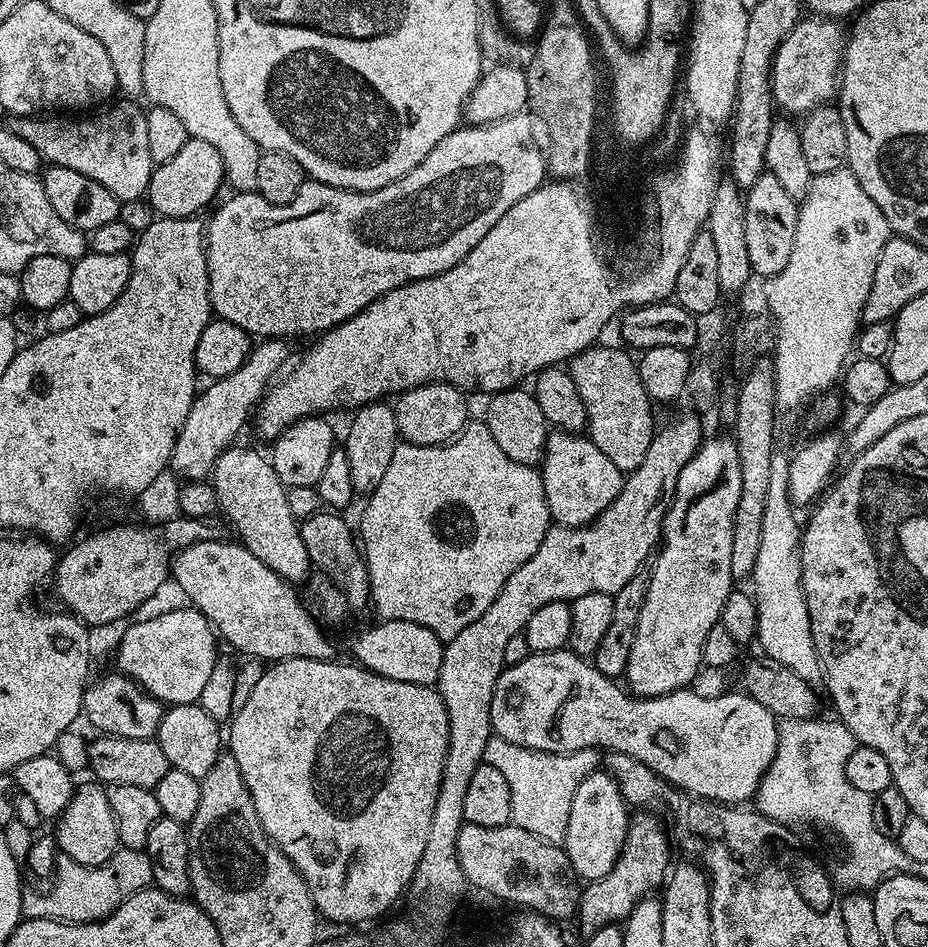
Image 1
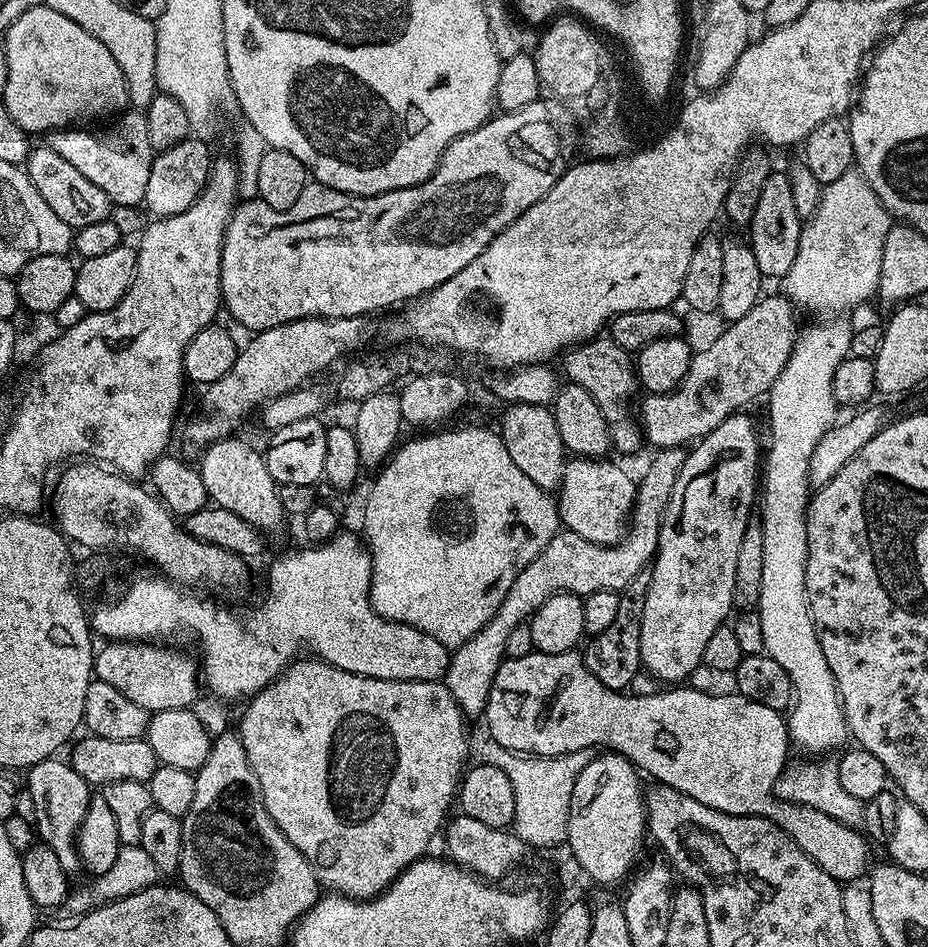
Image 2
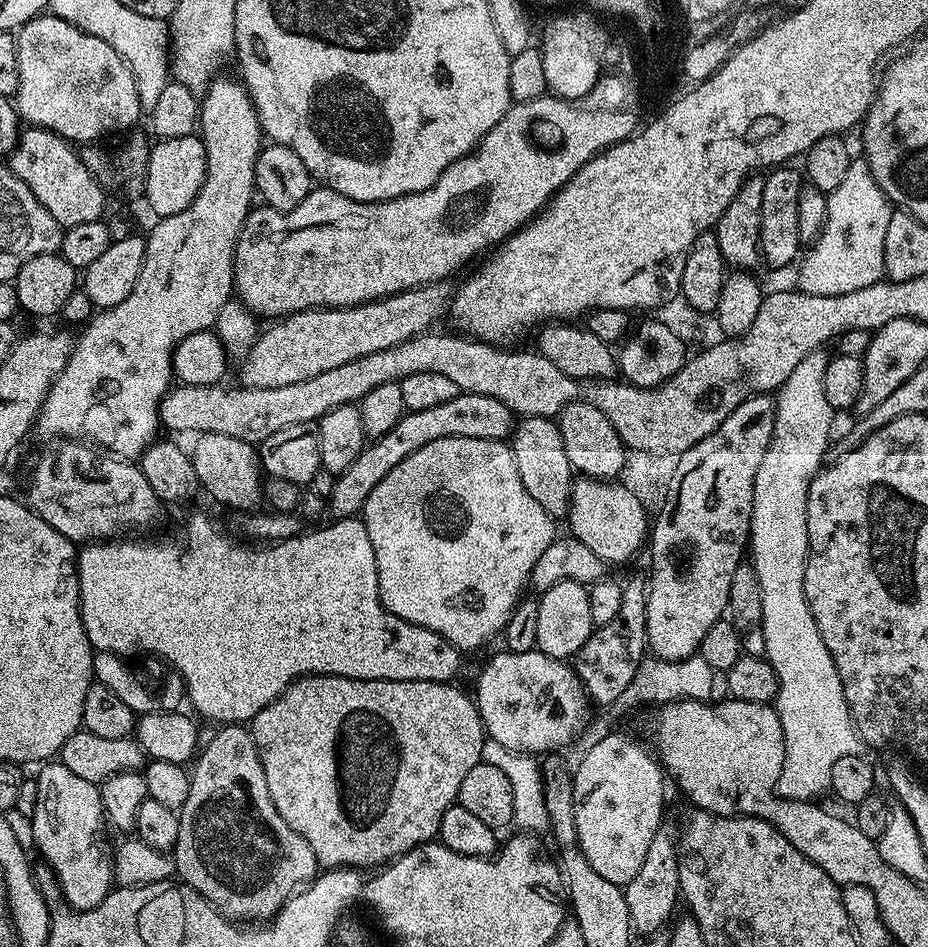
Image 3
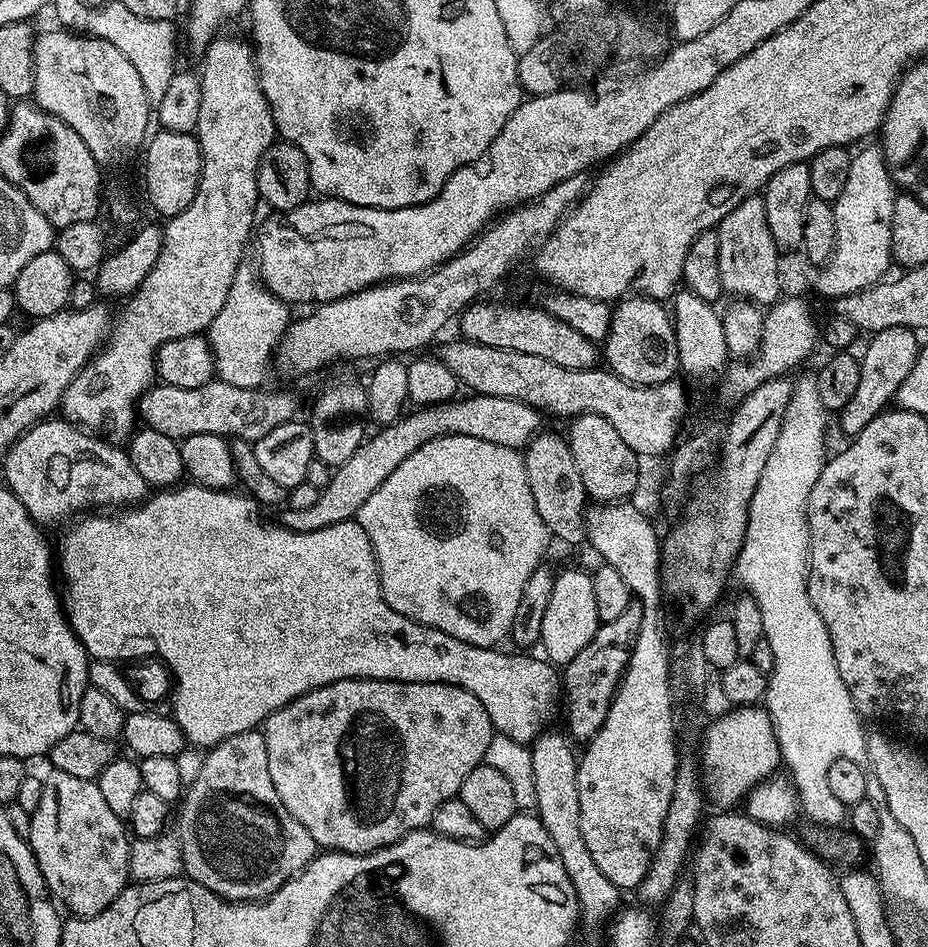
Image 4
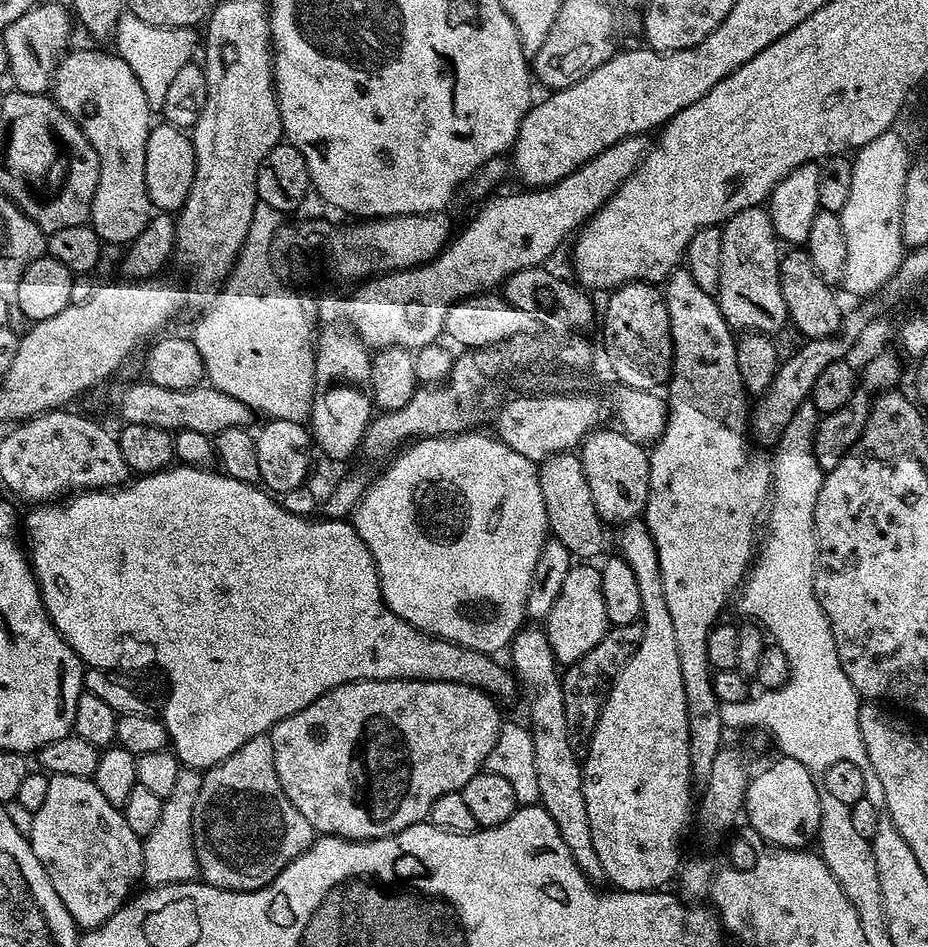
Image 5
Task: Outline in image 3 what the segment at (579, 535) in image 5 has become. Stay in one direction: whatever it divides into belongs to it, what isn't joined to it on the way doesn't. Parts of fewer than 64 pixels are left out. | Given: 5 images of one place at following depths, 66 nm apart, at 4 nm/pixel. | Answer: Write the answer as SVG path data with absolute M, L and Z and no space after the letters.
M525 416L515 421L510 433L510 447L514 454L514 466L518 466L518 478L530 493L530 498L542 506L549 516L560 518L568 511L572 500L574 469L566 458L566 446L562 446L559 423L547 416Z

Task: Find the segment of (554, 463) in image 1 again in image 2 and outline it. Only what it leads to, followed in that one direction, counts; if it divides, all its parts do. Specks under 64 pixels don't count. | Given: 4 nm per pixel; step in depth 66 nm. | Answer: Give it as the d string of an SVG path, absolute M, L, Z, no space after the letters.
M572 458L565 463L564 473L558 489L558 507L561 525L567 531L578 534L586 542L595 544L617 544L626 531L626 525L632 515L632 503L636 498L635 479L628 477L624 468L611 464L608 458Z

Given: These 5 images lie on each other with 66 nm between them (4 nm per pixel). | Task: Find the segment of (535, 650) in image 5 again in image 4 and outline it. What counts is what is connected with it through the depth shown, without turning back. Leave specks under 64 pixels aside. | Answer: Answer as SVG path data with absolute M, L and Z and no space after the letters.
M552 731L541 732L530 745L532 750L530 766L534 766L534 794L536 795L534 812L540 817L542 826L546 826L546 834L550 834L550 838L554 841L554 846L558 850L558 858L562 858L562 866L566 866L566 874L570 874L570 882L578 898L583 927L585 924L588 928L600 928L604 923L605 927L621 907L622 892L614 886L614 882L610 882L610 878L606 878L606 874L602 874L602 870L598 870L590 849L586 847L586 838L582 838L582 810L578 810L578 770L576 769L578 752L571 748L573 745L563 731L562 733Z

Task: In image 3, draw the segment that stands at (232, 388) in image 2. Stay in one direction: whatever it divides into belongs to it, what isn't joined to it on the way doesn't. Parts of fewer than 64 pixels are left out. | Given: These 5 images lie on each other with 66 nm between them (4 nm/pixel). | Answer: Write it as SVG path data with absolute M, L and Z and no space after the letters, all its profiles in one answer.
M448 282L423 284L409 292L383 296L381 300L369 300L352 308L307 308L277 319L257 335L239 361L239 383L245 388L291 386L317 374L326 374L326 370L346 366L346 362L354 362L354 358L366 358L366 354L390 350L390 346L423 336L443 312L445 315L454 291L450 285Z

